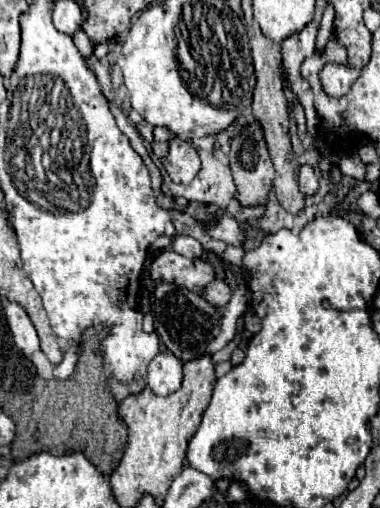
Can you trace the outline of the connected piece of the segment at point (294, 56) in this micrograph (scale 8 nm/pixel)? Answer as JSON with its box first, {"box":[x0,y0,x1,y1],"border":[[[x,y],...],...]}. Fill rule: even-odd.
{"box":[282,22,318,86],"border":[[[310,22],[300,32],[282,40],[282,64],[286,68],[290,86],[308,86],[308,82],[300,78],[298,70],[300,70],[300,64],[304,62],[304,58],[314,54],[316,34],[318,34],[318,24]]]}

